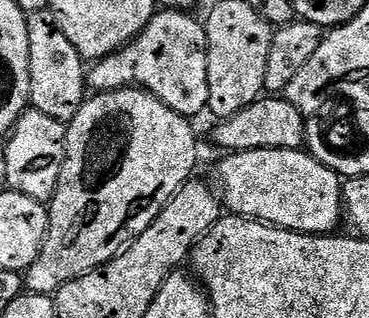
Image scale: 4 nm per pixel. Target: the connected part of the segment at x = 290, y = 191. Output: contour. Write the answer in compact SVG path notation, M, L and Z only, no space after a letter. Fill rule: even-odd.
M250 149L244 153L227 153L219 165L219 185L222 200L232 214L264 221L278 229L294 233L331 235L339 224L344 224L343 181L340 176L303 149Z

